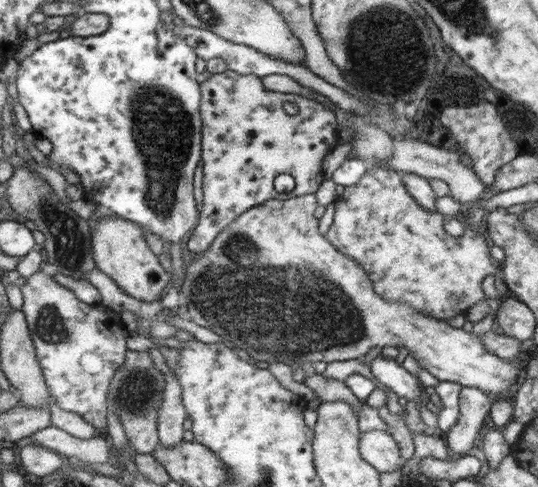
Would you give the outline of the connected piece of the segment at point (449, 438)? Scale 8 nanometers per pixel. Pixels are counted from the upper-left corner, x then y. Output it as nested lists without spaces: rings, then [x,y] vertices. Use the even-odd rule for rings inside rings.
[[[474,387],[460,388],[457,397],[458,417],[443,436],[451,457],[464,455],[479,440],[484,415],[489,413],[492,398]]]

